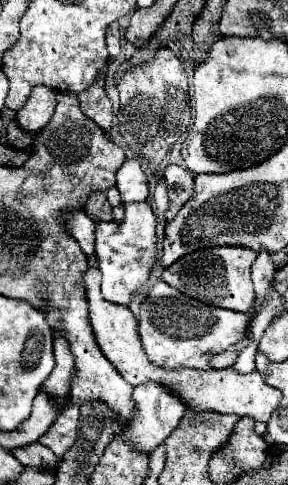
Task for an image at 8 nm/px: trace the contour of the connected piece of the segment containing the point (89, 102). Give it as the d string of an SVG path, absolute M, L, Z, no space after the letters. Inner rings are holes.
M104 66L100 70L100 74L96 76L92 86L88 86L86 90L82 90L78 94L78 102L80 102L82 112L88 118L92 118L110 136L110 130L112 130L112 104L110 104L106 92L104 92L106 72L108 72L108 66Z

